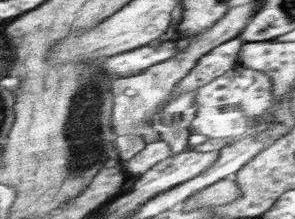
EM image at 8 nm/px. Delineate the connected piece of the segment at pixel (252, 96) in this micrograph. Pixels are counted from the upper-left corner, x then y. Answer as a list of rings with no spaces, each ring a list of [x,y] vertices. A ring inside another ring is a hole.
[[[238,63],[214,82],[196,88],[196,102],[200,105],[242,105],[242,109],[248,113],[248,119],[252,122],[258,121],[258,116],[264,115],[264,112],[268,112],[268,108],[276,104],[276,99],[272,97],[274,82],[265,74],[256,69],[242,67]]]

